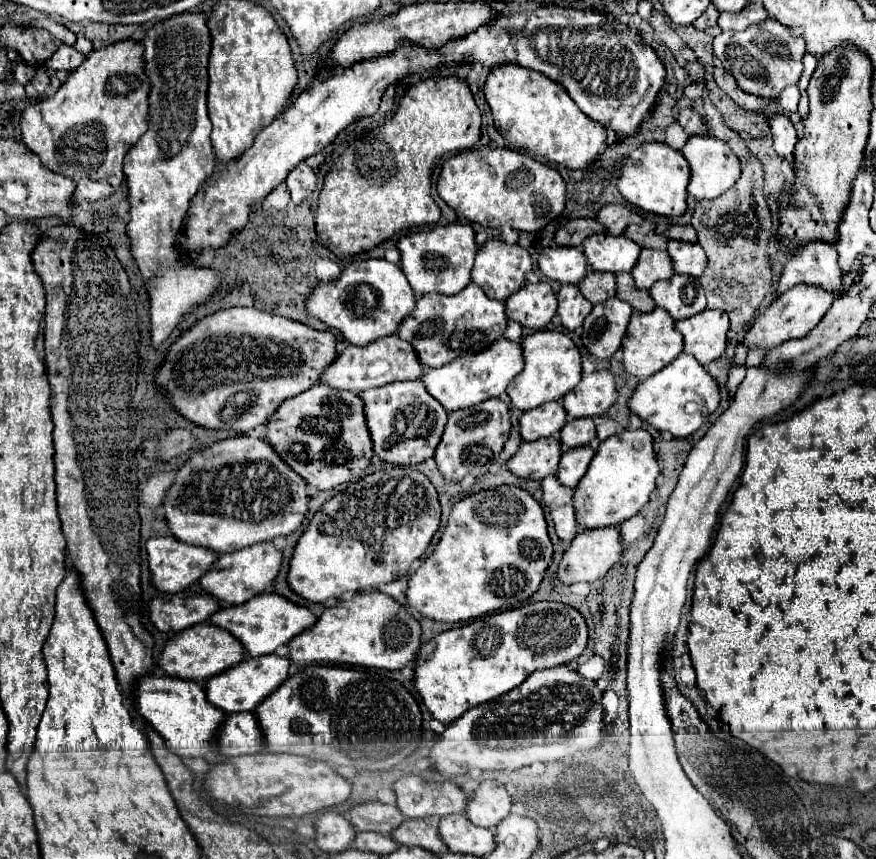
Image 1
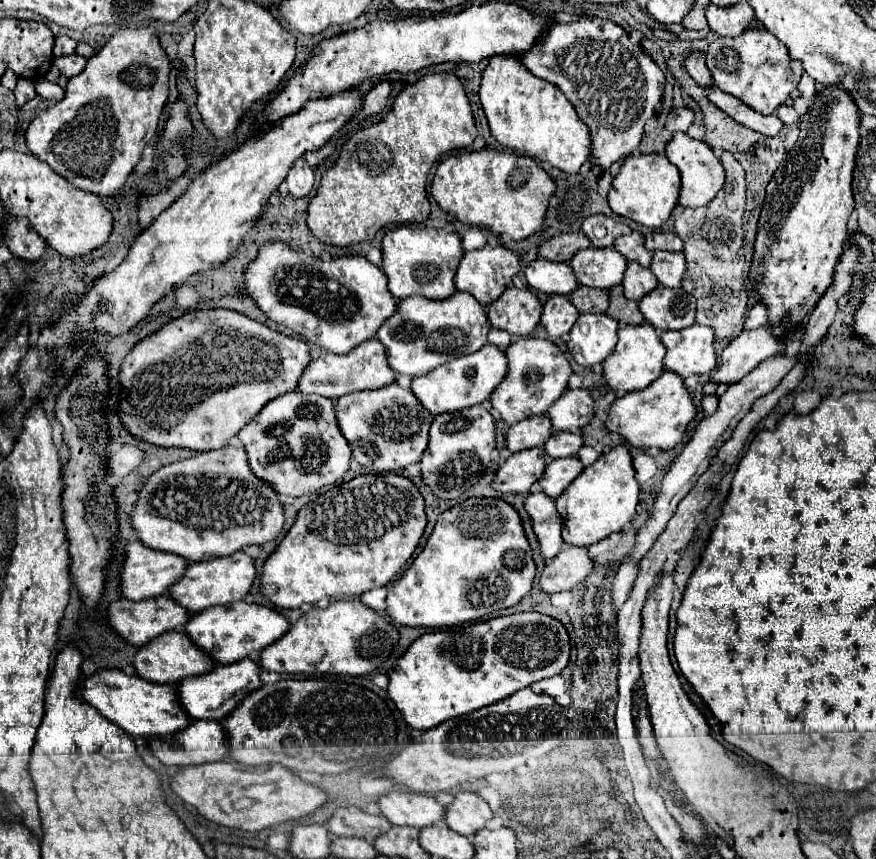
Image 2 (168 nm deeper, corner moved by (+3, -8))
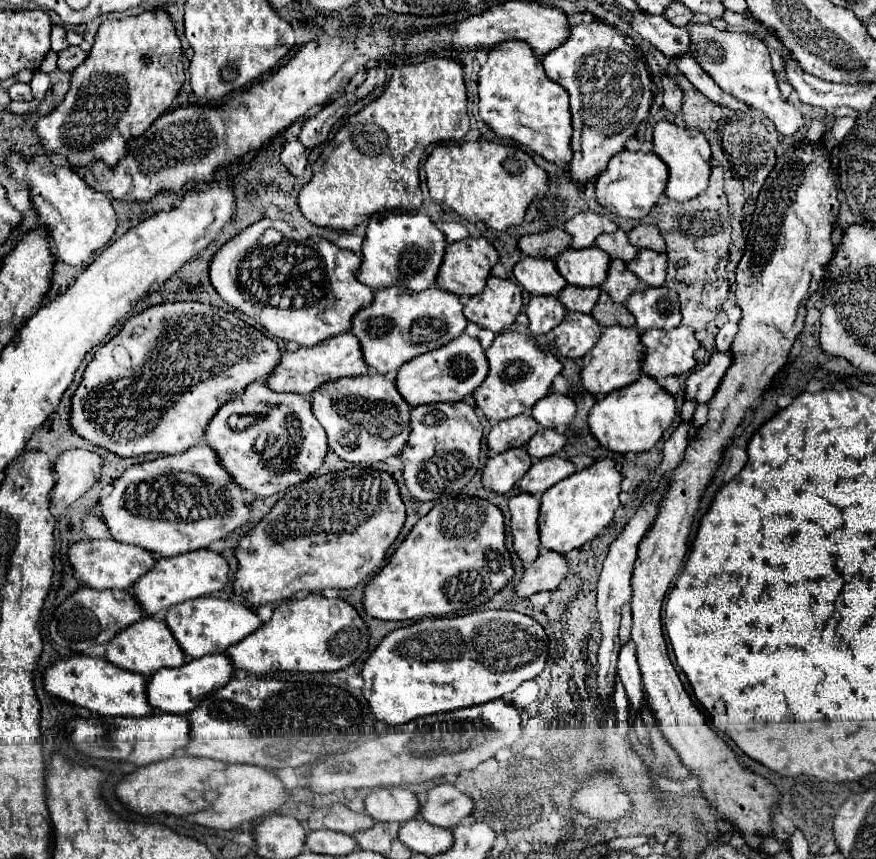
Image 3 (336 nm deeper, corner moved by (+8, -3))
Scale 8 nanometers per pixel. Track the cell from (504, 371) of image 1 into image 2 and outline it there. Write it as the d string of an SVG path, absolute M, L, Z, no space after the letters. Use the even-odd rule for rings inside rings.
M485 344L481 350L473 354L465 354L463 358L455 358L453 362L447 362L445 366L439 366L437 370L429 374L415 376L411 382L411 390L415 398L431 412L431 414L443 414L443 412L455 412L469 408L473 404L481 404L491 396L491 392L497 388L497 384L507 374L507 362L505 354L493 346Z

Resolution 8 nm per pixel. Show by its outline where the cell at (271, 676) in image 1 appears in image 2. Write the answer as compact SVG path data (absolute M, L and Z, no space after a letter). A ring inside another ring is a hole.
M243 658L241 662L233 664L219 664L213 672L181 680L177 684L177 698L181 698L181 706L185 706L185 712L193 720L223 720L247 694L263 686L259 672L259 664L251 658Z

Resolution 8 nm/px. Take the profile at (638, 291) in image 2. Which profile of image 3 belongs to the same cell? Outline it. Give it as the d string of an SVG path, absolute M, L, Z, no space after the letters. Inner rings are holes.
M612 259L608 269L608 279L602 285L604 291L608 291L610 299L616 303L624 303L638 287L638 277L628 273L628 267L620 259Z

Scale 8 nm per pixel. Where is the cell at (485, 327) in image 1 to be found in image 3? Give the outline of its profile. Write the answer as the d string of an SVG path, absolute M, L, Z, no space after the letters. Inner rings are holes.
M396 285L374 293L374 303L354 317L352 333L360 339L364 359L374 371L398 371L410 359L440 349L460 337L468 325L468 319L462 311L464 305L456 293L444 291L440 287L416 293Z

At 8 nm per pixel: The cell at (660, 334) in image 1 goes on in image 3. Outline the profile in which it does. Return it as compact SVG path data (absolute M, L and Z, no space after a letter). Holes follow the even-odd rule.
M612 325L602 331L602 337L598 339L598 343L582 359L584 363L582 381L590 393L594 393L600 399L642 377L642 361L646 357L646 351L640 341L640 335L642 333L636 327L622 327L622 325Z

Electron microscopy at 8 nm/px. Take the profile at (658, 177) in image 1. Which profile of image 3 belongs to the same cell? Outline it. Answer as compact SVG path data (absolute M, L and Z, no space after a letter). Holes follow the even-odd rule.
M622 151L616 157L612 157L606 171L600 173L596 181L596 199L608 213L626 219L642 219L658 203L660 195L666 189L666 181L668 181L668 167L664 165L664 161L660 161L660 157L642 151L636 153Z

